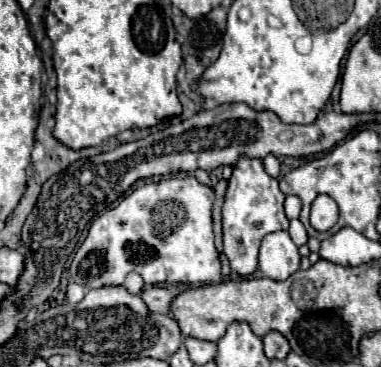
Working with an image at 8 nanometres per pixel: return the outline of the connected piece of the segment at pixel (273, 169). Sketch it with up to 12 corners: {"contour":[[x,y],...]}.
{"contour":[[269,154],[263,160],[265,170],[273,178],[281,172],[277,156]]}

